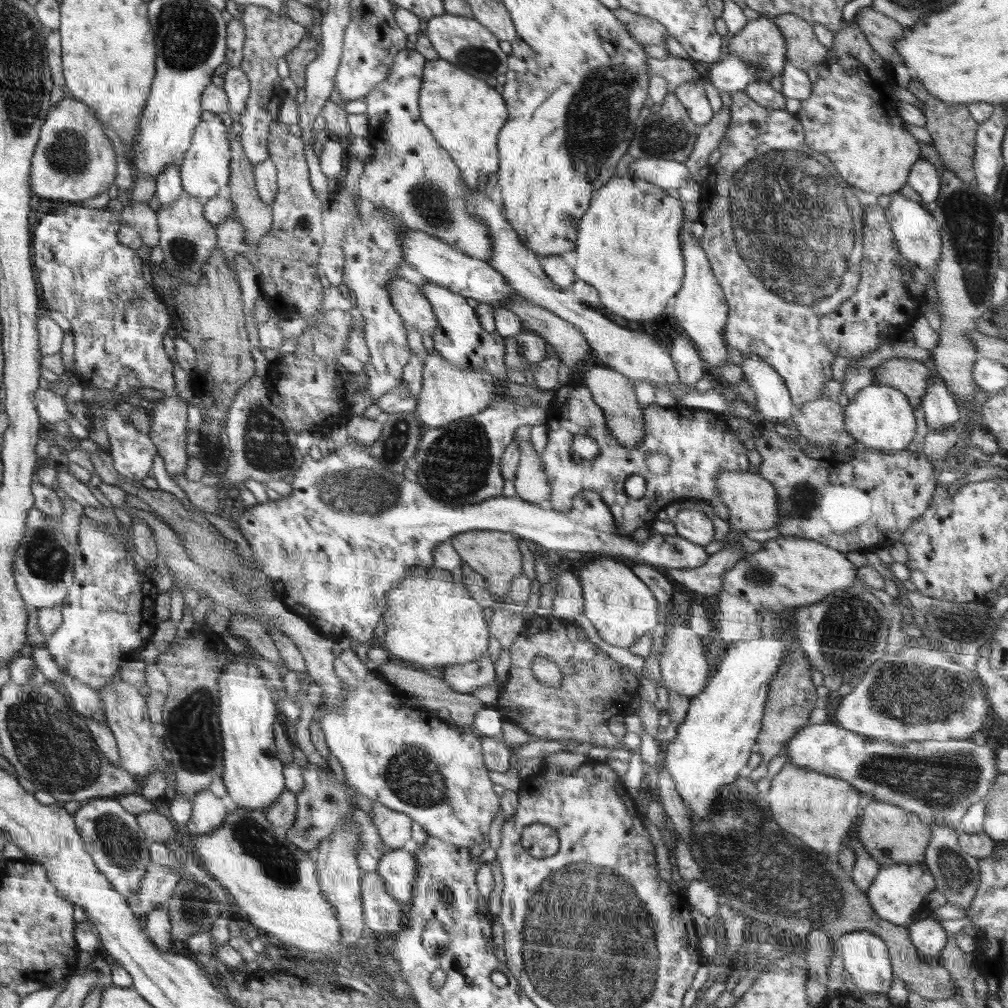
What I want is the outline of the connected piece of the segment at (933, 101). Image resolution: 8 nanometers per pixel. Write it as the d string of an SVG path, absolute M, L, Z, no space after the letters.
M914 78L908 83L906 88L918 101L922 102L922 110L926 118L926 131L932 137L931 145L942 157L942 166L952 171L960 180L966 184L975 183L975 172L973 162L975 156L975 139L979 124L972 119L969 109L964 104L950 105L948 102L940 101L930 95L924 89L924 84Z

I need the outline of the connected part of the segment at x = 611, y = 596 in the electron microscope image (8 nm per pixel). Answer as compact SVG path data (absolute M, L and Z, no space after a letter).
M594 558L580 569L583 615L597 631L597 641L628 649L658 625L658 602L627 561Z

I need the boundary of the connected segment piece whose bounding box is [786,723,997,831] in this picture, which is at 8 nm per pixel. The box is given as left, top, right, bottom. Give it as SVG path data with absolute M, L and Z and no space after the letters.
M807 724L787 741L788 763L802 768L841 778L857 788L862 794L873 794L878 801L888 802L913 813L922 822L930 825L932 818L938 824L947 824L956 831L966 810L980 802L987 795L997 777L996 751L988 745L979 746L972 739L950 739L935 741L929 738L923 741L906 741L897 745L889 741L869 739L837 724Z

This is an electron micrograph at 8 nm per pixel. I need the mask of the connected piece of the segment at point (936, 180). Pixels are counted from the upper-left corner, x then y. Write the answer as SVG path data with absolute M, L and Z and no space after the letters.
M919 158L910 169L907 178L908 186L912 186L912 190L918 192L922 202L926 204L936 201L941 189L941 176L935 165Z

